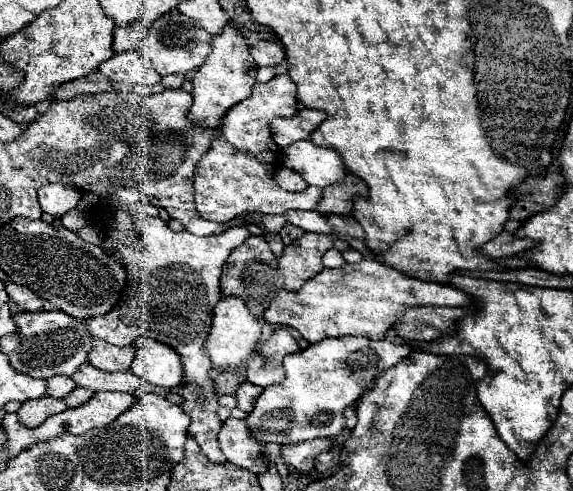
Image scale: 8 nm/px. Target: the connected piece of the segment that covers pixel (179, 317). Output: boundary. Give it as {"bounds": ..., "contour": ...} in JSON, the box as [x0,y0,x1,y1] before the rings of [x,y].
{"bounds":[85,215,249,463],"contour":[[[133,215],[133,227],[135,227],[137,239],[143,243],[143,249],[137,245],[119,245],[117,251],[113,253],[113,257],[127,271],[127,285],[125,285],[123,297],[107,315],[85,319],[87,331],[93,337],[99,337],[111,345],[117,345],[117,347],[133,345],[133,341],[137,337],[153,337],[157,341],[171,345],[183,359],[185,379],[183,379],[183,391],[181,391],[181,395],[183,395],[181,407],[193,419],[193,423],[189,425],[189,435],[199,443],[201,451],[207,455],[209,461],[225,463],[227,459],[223,459],[223,453],[219,451],[219,445],[217,445],[217,433],[221,427],[221,421],[217,417],[219,403],[217,403],[217,395],[215,395],[215,385],[209,377],[211,363],[209,363],[207,355],[203,355],[203,339],[207,339],[213,309],[221,299],[221,289],[219,289],[221,267],[227,261],[229,253],[249,237],[249,231],[247,231],[247,227],[229,227],[227,231],[223,231],[219,235],[197,237],[185,229],[173,231],[163,223],[161,217],[149,217],[149,215]]]}

